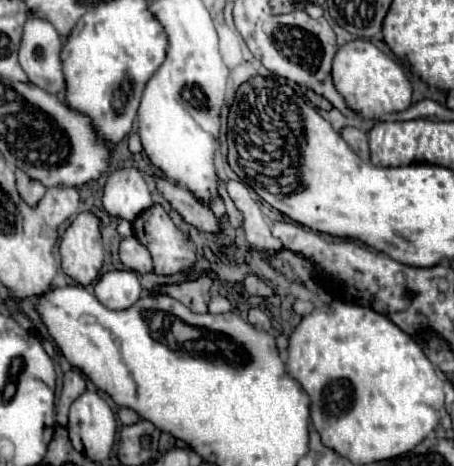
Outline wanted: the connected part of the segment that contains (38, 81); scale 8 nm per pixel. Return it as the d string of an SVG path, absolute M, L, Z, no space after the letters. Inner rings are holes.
M30 17L20 43L20 65L28 79L48 93L62 93L66 87L60 51L62 41L52 23Z

